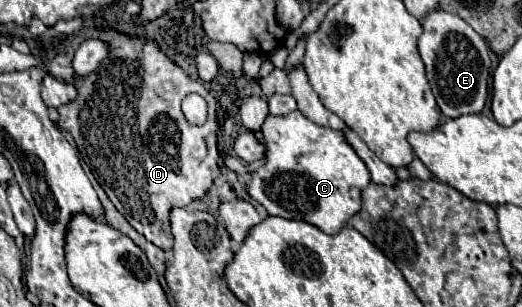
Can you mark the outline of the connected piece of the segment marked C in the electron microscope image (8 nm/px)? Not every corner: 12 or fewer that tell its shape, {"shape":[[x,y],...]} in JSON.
{"shape":[[298,110],[268,116],[248,194],[336,234],[366,164]]}

